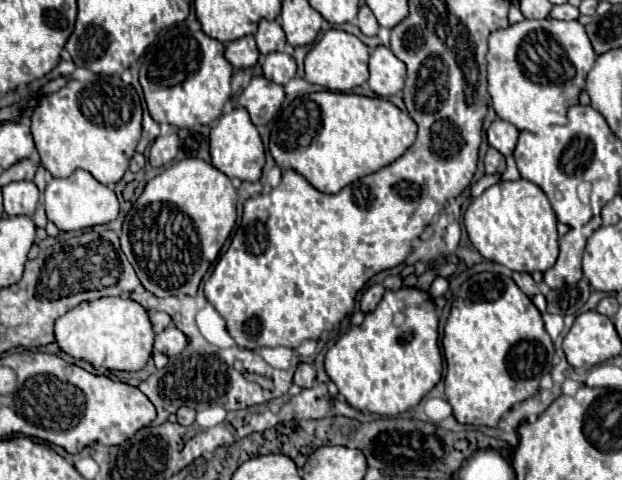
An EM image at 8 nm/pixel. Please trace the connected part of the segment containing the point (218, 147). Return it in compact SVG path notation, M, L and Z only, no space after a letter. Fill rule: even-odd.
M241 106L223 114L211 128L211 164L229 178L249 182L257 182L261 178L261 170L265 166L265 148L255 124L251 122L247 110L243 110Z

